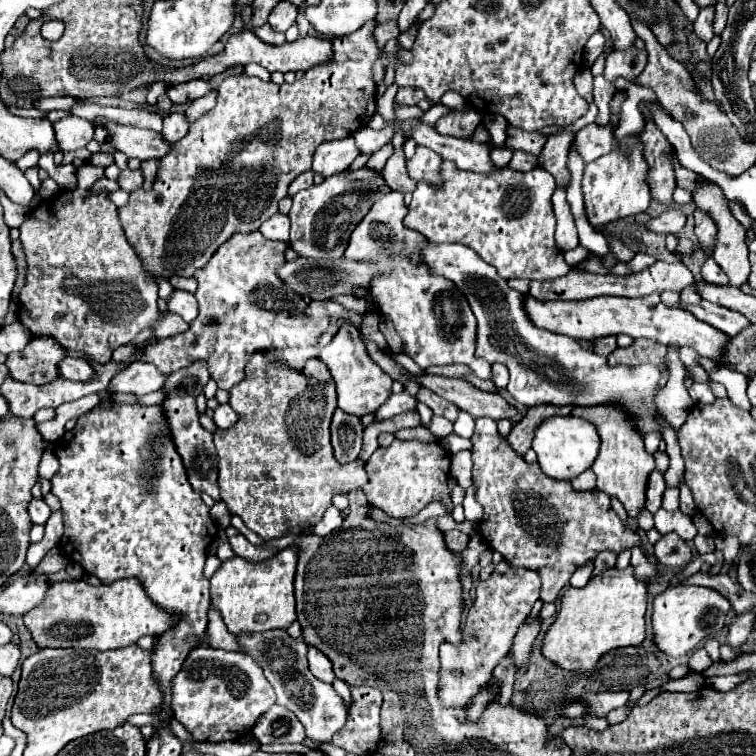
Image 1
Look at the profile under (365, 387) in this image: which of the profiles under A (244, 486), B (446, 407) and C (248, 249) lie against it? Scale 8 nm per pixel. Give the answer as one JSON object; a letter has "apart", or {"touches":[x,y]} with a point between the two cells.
{"A":{"touches":[335,392]},"B":"apart","C":{"touches":[336,332]}}

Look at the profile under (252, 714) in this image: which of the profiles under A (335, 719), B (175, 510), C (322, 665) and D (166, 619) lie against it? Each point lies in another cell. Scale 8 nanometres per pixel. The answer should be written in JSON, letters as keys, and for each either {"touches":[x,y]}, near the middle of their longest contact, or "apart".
{"A":{"touches":[262,671]},"B":{"touches":[174,676]},"C":"apart","D":"apart"}

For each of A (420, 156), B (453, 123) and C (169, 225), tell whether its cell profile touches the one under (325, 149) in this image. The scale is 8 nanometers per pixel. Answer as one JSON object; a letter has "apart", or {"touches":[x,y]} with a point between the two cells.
{"A":"apart","B":"apart","C":{"touches":[321,143]}}

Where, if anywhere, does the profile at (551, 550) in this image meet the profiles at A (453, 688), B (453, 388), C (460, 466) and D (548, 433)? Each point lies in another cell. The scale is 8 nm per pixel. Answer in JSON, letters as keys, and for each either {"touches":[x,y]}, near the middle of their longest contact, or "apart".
{"A":{"touches":[519,566]},"B":{"touches":[486,416]},"C":{"touches":[472,467]},"D":{"touches":[549,475]}}

